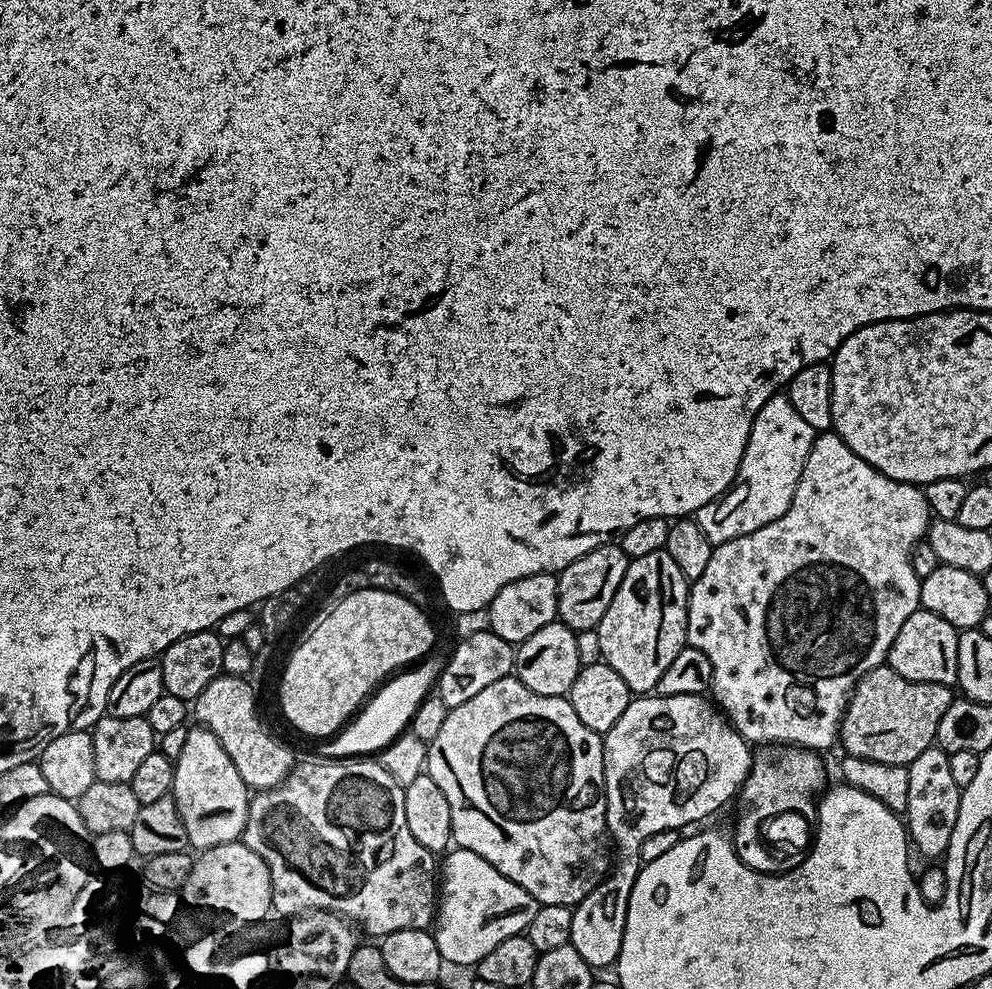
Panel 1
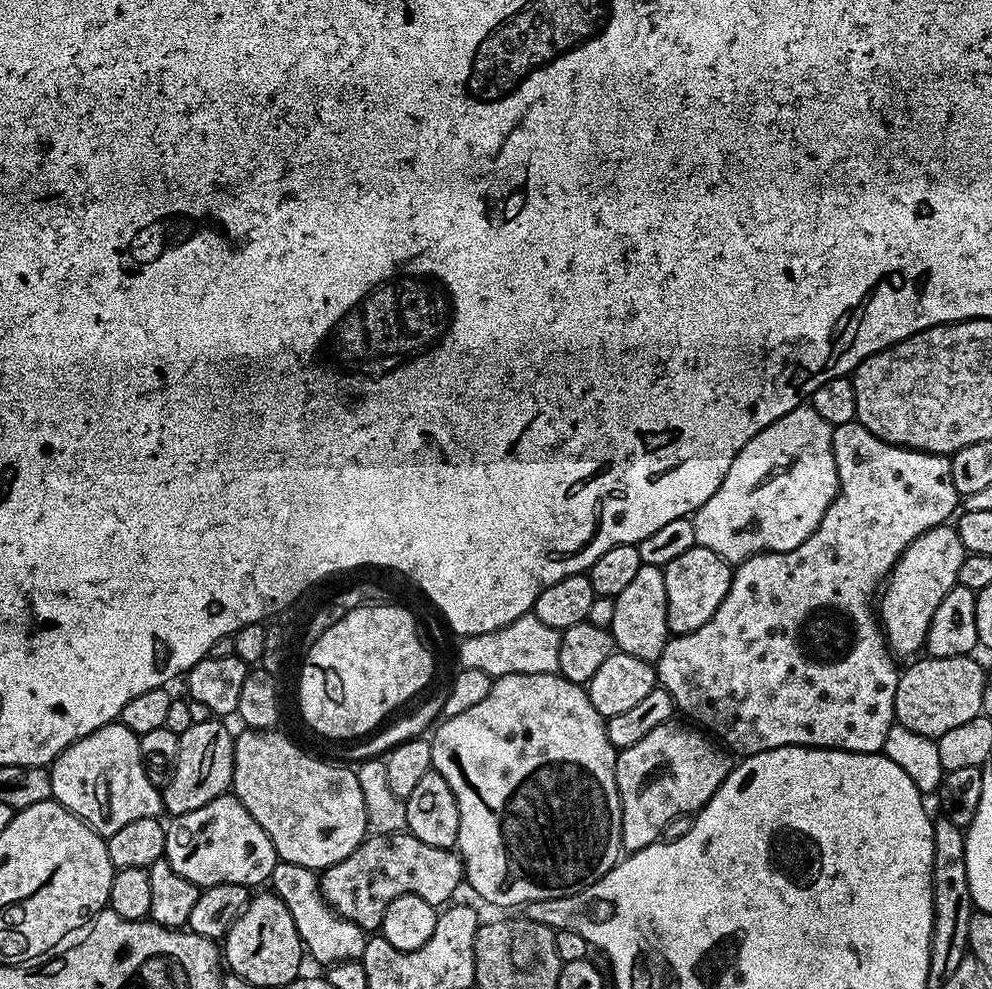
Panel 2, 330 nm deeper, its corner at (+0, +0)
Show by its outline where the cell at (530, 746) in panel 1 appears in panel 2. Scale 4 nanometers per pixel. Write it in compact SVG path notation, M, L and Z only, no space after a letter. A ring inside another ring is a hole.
M556 672L550 673L512 673L497 676L490 686L490 694L482 702L462 710L462 714L441 719L435 725L436 733L430 736L432 742L432 766L442 774L458 802L458 838L456 848L464 862L466 884L473 888L488 904L497 904L500 908L527 906L539 900L562 898L580 892L586 886L602 878L621 859L620 835L622 834L622 810L620 795L616 785L617 749L612 747L608 737L608 725L605 717L594 710L585 685L570 682Z

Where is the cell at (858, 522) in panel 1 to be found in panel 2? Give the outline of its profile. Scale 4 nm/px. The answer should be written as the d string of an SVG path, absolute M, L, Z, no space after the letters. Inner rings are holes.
M856 420L833 427L832 453L836 463L838 491L836 499L824 511L824 516L819 524L809 531L808 537L794 550L762 552L748 557L747 560L741 560L739 564L735 565L728 593L722 598L718 610L714 610L712 617L702 626L698 626L698 630L673 635L664 645L660 659L654 664L659 687L668 691L677 709L681 713L684 711L689 716L689 718L687 717L689 721L697 720L697 722L692 722L699 725L701 729L707 730L713 737L721 736L725 740L723 743L733 753L735 753L734 751L740 752L741 757L793 746L835 748L838 752L879 753L886 742L886 734L892 729L896 718L894 698L896 697L896 687L900 681L900 672L898 667L896 668L895 662L892 661L893 653L882 635L882 628L878 623L877 613L874 611L874 600L872 604L872 595L875 594L876 587L878 587L878 592L881 585L889 579L892 569L900 560L900 555L923 532L953 519L954 513L957 511L958 497L954 490L954 478L950 478L950 459L939 452L921 452L914 448L902 448L899 444L888 444L885 440L879 440L874 433L866 430L864 424Z

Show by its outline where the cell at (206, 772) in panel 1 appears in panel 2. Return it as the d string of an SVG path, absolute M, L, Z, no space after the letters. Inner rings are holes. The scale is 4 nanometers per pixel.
M225 794L214 798L210 802L206 802L206 806L198 806L198 810L190 810L181 816L173 816L167 821L164 833L166 834L166 846L164 847L163 859L170 862L170 866L174 866L174 870L178 870L178 874L182 874L182 878L190 878L190 882L199 884L201 889L209 888L215 884L243 884L245 886L253 886L252 884L260 884L271 877L274 866L278 862L278 857L274 846L270 842L270 838L266 834L266 830L262 830L262 826L258 826L258 822L246 810L246 806L242 806L242 802L237 800L235 795Z

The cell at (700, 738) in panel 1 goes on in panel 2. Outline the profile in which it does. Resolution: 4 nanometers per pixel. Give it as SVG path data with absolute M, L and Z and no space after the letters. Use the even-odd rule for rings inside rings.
M676 723L654 726L654 730L634 742L634 746L619 749L616 785L622 810L620 847L625 853L657 843L664 835L664 827L675 816L699 813L734 767L733 761L728 761L729 753L723 747L715 748L703 731L687 723Z

